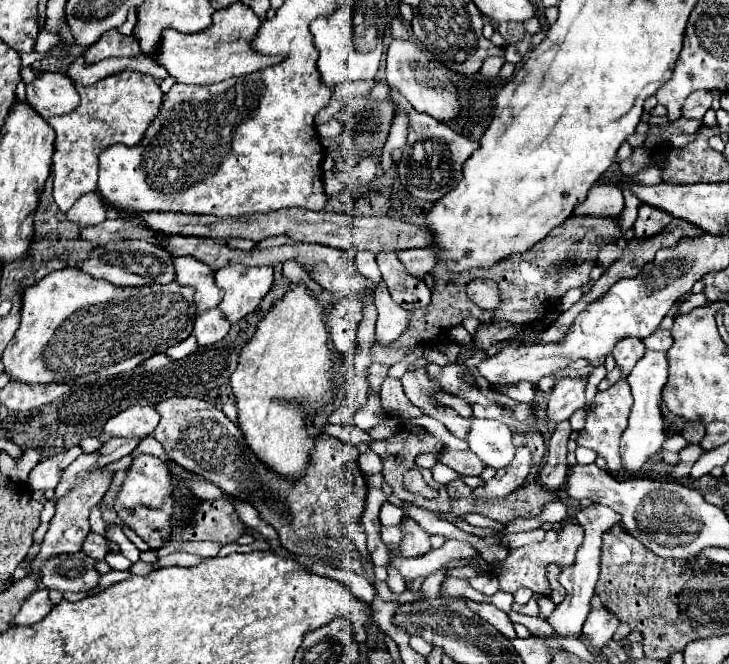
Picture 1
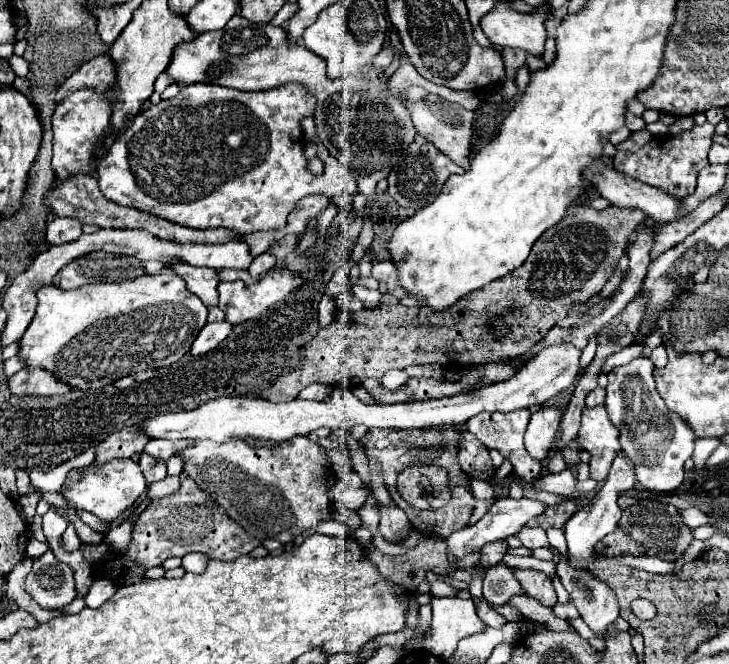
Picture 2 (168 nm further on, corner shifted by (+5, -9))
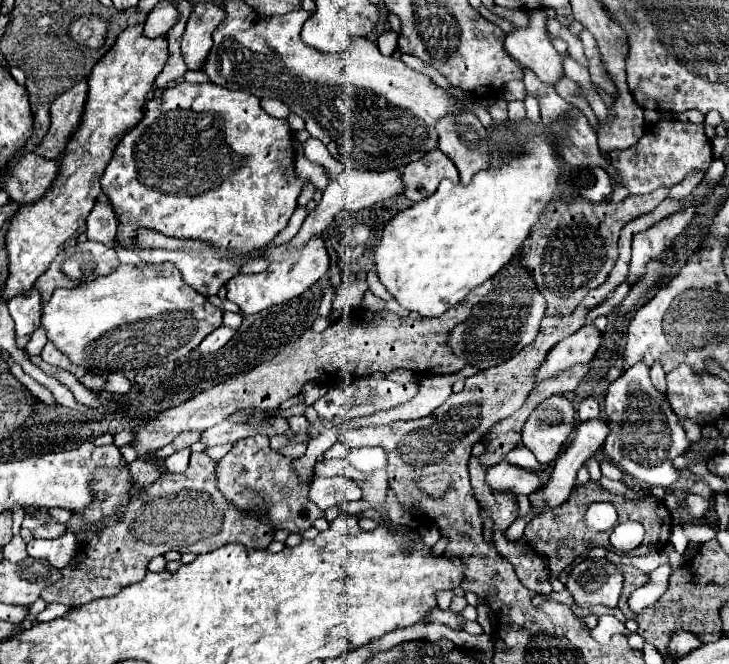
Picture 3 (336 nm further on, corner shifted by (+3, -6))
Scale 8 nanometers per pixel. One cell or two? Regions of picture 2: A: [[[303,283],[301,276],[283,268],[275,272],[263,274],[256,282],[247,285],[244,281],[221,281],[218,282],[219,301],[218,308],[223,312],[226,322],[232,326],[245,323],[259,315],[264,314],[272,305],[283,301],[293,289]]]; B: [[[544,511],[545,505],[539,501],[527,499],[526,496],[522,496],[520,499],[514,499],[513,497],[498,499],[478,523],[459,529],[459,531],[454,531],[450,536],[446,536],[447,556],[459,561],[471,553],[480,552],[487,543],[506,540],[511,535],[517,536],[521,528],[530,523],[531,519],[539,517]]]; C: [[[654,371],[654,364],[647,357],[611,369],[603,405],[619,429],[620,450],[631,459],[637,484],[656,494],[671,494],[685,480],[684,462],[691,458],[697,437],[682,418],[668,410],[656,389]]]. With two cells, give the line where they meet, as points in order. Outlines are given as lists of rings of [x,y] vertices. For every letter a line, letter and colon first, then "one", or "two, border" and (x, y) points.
A: one
B: one
C: one

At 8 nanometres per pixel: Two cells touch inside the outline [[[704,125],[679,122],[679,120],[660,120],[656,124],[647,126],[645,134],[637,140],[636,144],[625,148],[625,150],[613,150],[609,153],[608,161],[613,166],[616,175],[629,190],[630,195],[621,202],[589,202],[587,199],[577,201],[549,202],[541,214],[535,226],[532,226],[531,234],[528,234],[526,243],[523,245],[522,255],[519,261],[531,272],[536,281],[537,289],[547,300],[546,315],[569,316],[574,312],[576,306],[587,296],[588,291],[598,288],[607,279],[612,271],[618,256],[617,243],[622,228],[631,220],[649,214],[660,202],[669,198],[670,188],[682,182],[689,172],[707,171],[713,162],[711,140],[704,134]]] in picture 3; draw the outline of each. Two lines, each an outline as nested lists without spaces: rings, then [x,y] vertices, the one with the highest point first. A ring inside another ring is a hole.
[[[660,120],[650,124],[636,144],[609,153],[609,164],[630,195],[648,194],[658,188],[670,189],[682,182],[689,172],[707,171],[713,162],[711,140],[704,134],[704,125],[679,120]]]
[[[658,188],[648,194],[628,195],[621,202],[594,203],[587,199],[549,202],[538,222],[532,226],[519,257],[547,300],[546,315],[571,315],[589,290],[601,286],[616,263],[622,228],[631,220],[652,212],[669,195],[668,188]]]

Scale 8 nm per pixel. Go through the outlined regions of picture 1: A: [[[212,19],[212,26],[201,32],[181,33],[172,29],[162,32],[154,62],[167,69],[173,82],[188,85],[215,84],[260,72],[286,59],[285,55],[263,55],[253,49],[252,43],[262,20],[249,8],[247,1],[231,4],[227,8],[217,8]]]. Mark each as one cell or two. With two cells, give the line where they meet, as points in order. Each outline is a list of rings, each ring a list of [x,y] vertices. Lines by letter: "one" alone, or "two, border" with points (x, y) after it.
A: one

